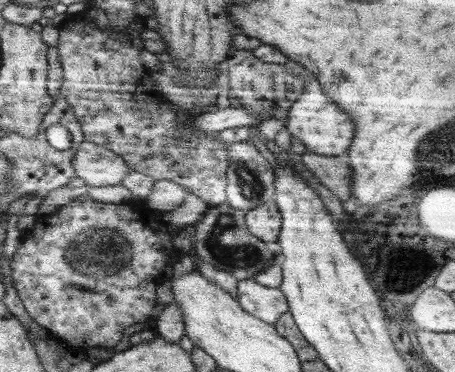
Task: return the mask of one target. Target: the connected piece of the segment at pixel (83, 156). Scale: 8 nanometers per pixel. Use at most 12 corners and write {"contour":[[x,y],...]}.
{"contour":[[84,140],[73,157],[87,185],[115,185],[131,171],[121,156]]}

